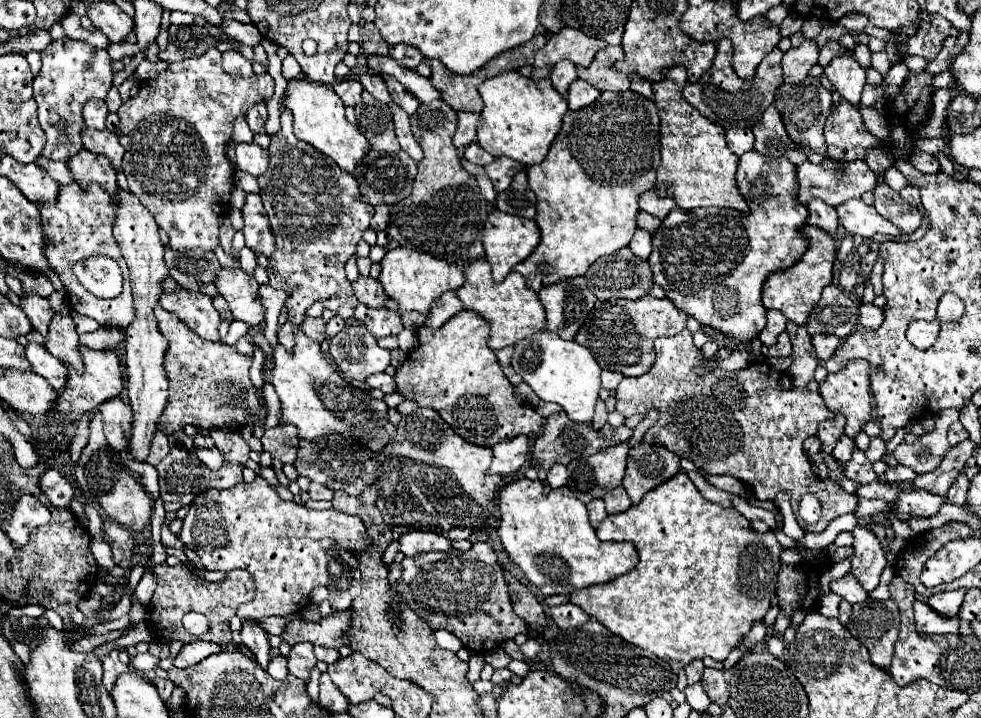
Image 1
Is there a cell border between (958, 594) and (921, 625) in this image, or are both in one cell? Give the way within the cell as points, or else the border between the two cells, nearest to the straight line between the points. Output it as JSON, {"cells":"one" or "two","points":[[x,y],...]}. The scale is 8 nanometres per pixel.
{"cells":"two","points":[[926,600],[928,602],[928,605],[930,605],[932,609],[935,609],[938,613],[941,613],[941,616],[958,615]]}

